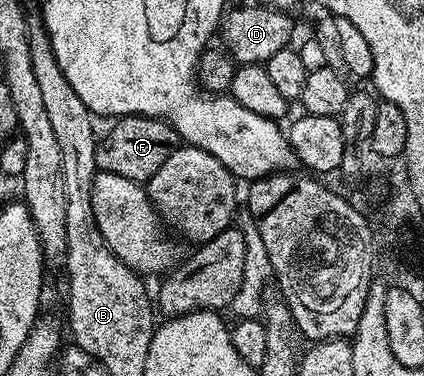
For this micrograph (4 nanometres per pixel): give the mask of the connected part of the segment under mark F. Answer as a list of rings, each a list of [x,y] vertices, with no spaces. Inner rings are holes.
[[[124,116],[113,121],[110,133],[101,137],[96,146],[96,166],[99,172],[108,174],[120,174],[120,178],[132,178],[139,182],[149,182],[152,174],[168,162],[168,154],[172,154],[180,146],[178,131],[170,125],[169,120],[163,120],[157,116]]]

